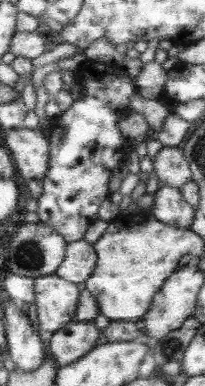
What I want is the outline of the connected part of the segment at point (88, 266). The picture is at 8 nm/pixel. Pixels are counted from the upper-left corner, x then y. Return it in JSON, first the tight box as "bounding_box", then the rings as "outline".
{"bounding_box":[54,239,96,286],"outline":[[[82,239],[75,240],[66,244],[62,261],[54,274],[80,286],[91,274],[95,263],[96,254],[93,251],[93,244]]]}

